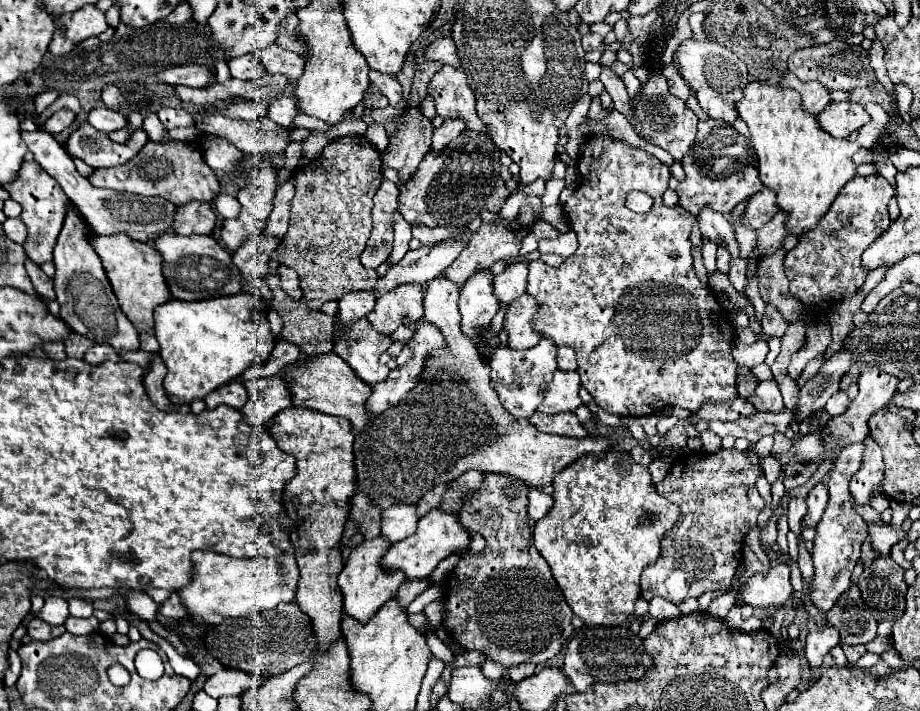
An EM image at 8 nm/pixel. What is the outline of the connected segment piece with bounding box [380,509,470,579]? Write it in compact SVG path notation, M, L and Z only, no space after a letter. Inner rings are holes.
M434 509L430 513L426 513L424 517L418 519L418 529L412 537L400 541L400 543L394 543L386 555L382 557L380 565L388 571L388 573L394 573L394 571L402 571L406 579L424 579L428 577L434 567L448 555L452 555L454 551L458 549L466 549L470 543L470 535L468 535L468 529L460 525L458 517L452 515L452 513L446 513L442 509Z

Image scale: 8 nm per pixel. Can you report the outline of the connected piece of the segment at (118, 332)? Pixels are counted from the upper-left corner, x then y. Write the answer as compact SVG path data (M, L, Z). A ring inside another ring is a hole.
M70 211L70 215L66 217L58 243L54 247L54 265L56 265L54 291L62 307L60 311L62 319L76 333L92 339L94 343L108 343L116 351L136 351L138 331L126 319L126 315L122 315L118 299L102 269L102 263L90 245L90 227L74 211Z

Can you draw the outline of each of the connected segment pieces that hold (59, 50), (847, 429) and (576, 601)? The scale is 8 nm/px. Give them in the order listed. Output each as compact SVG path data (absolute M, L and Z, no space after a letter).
M86 5L72 15L60 15L56 21L58 27L54 31L54 39L48 47L52 55L66 55L70 53L78 43L92 35L100 35L108 29L104 13L98 11L94 5Z
M860 365L862 369L862 375L860 375L860 381L858 381L858 387L860 387L860 393L856 395L856 399L848 405L848 409L838 415L838 417L832 417L828 419L826 423L826 429L824 429L824 437L822 437L822 445L824 445L824 451L826 455L830 455L830 451L834 449L844 449L848 447L850 443L858 443L862 441L866 435L868 435L868 419L878 411L882 409L884 405L890 403L894 391L896 391L896 385L898 385L898 379L896 377L890 377L886 375L884 371L880 371L876 365Z
M608 449L602 457L600 455L582 455L582 459L576 459L576 463L570 463L566 469L562 469L558 473L558 477L554 477L552 485L554 485L554 493L552 493L554 507L548 511L546 517L542 517L542 521L536 521L536 525L534 525L532 535L534 535L536 549L548 561L548 565L552 569L552 575L554 575L556 583L560 585L560 589L562 589L562 593L566 597L566 603L572 607L574 615L578 615L586 625L620 625L620 623L624 623L634 613L634 603L640 597L640 575L642 575L642 571L644 571L644 567L648 563L654 563L654 559L658 559L658 555L660 555L660 537L668 529L672 529L672 525L678 521L680 507L670 503L668 499L664 499L664 497L660 497L656 493L656 487L652 483L648 467L636 463L630 457L630 453L616 451L616 449Z

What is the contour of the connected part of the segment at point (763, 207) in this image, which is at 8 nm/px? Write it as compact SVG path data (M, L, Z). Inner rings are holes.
M762 189L748 199L746 211L744 211L744 225L750 229L760 229L762 225L766 225L772 219L774 213L778 213L776 195L774 195L774 191Z

